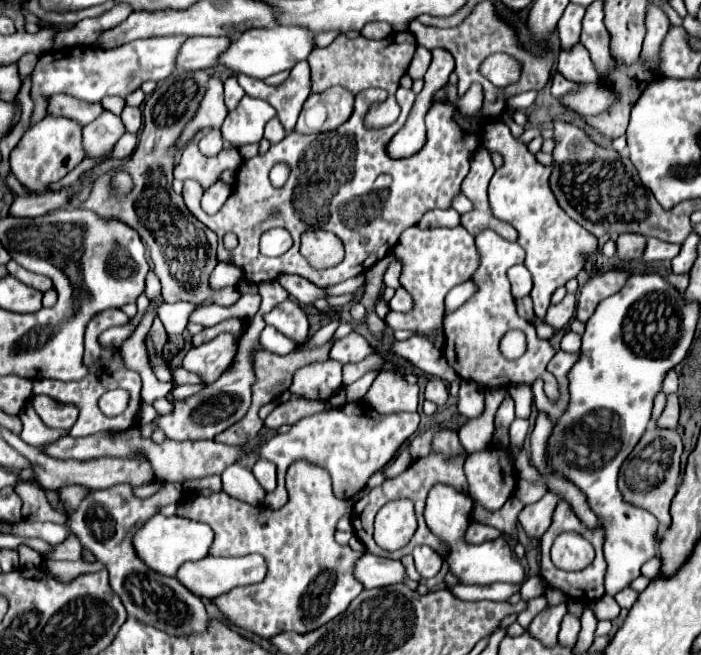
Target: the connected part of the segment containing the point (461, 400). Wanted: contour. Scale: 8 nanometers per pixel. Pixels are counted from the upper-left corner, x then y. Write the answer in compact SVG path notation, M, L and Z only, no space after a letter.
M462 381L460 397L458 397L458 411L468 419L480 417L484 411L484 389L472 381Z

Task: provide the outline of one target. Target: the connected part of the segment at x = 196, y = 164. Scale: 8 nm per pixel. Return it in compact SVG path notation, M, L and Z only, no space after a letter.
M190 141L178 157L178 163L174 167L174 179L180 179L180 181L194 179L206 191L208 187L212 187L216 183L218 175L224 169L238 169L240 163L242 163L242 157L232 147L222 149L222 153L216 157L204 157L198 151L196 141Z

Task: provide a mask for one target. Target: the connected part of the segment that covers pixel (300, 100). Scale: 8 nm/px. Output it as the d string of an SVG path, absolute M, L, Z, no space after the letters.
M306 61L296 63L290 71L290 77L276 87L248 75L238 75L238 83L250 97L264 99L276 109L286 133L294 131L300 109L310 95L310 67Z

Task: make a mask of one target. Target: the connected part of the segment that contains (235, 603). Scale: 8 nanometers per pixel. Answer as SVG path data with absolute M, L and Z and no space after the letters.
M296 461L288 469L288 503L272 511L264 505L248 505L226 493L210 497L196 495L178 501L178 515L202 521L212 527L214 541L210 555L242 557L260 553L268 565L268 577L254 585L230 589L212 599L230 623L260 637L274 637L282 631L308 633L336 615L344 613L352 599L364 589L352 577L352 565L360 553L334 541L334 525L342 515L352 513L354 500L336 499L330 475L306 461Z

